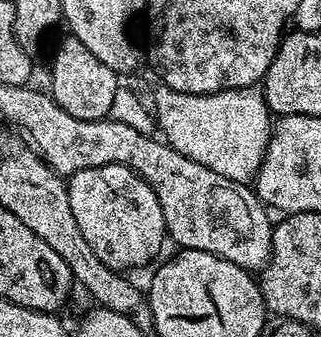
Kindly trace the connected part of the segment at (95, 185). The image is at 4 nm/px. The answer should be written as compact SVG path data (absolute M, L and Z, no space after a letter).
M122 163L103 165L95 169L83 169L68 176L67 186L71 213L75 213L75 222L79 224L79 233L91 245L95 257L103 261L111 270L129 273L132 267L141 267L149 263L167 243L167 232L163 221L163 209L159 197L135 174L130 167Z

